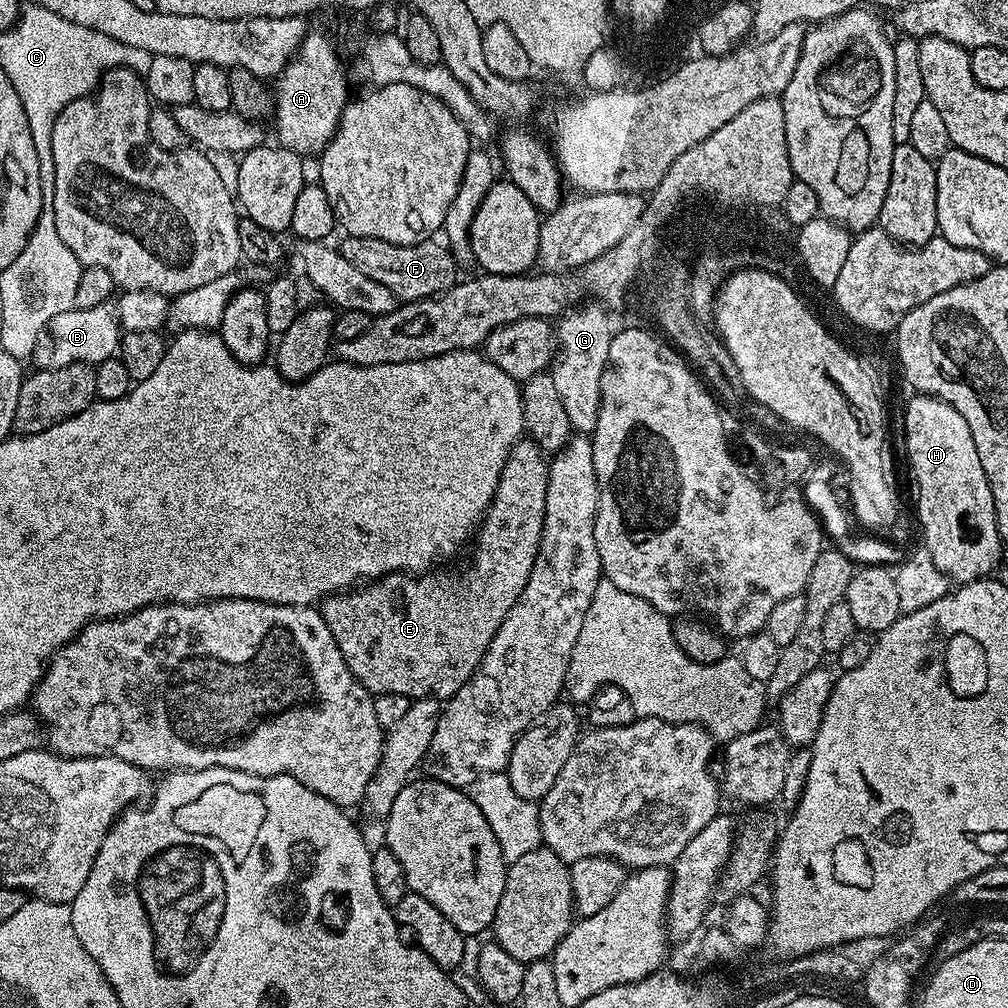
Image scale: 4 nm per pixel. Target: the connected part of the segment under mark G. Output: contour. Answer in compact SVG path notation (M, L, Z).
M599 302L573 306L559 317L554 331L558 351L550 371L573 433L590 434L598 426L598 410L602 402L602 374L606 358L610 358L610 342L614 335L609 309Z

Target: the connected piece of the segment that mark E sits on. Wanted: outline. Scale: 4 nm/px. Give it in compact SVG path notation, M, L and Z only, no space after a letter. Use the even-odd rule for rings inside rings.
M521 438L512 447L512 453L508 456L508 461L504 463L504 469L500 475L500 481L496 487L496 493L492 499L492 504L484 518L480 522L480 527L474 533L474 543L472 548L472 565L460 572L436 572L440 570L429 570L423 574L393 574L381 576L379 580L365 583L363 586L353 587L339 594L324 597L319 605L319 612L324 616L326 626L330 626L330 634L334 634L334 642L338 642L338 650L342 650L342 658L346 658L346 666L354 679L366 689L367 692L376 696L382 694L402 694L409 698L435 698L440 702L447 702L452 699L458 690L462 690L465 682L472 679L473 674L478 671L482 658L490 646L490 642L495 638L497 630L502 626L506 614L510 614L510 606L518 602L522 590L526 590L526 582L530 582L530 574L534 570L534 562L538 558L540 549L540 539L544 529L544 515L546 514L546 486L548 485L549 461L545 453L540 451L537 444L530 438Z

